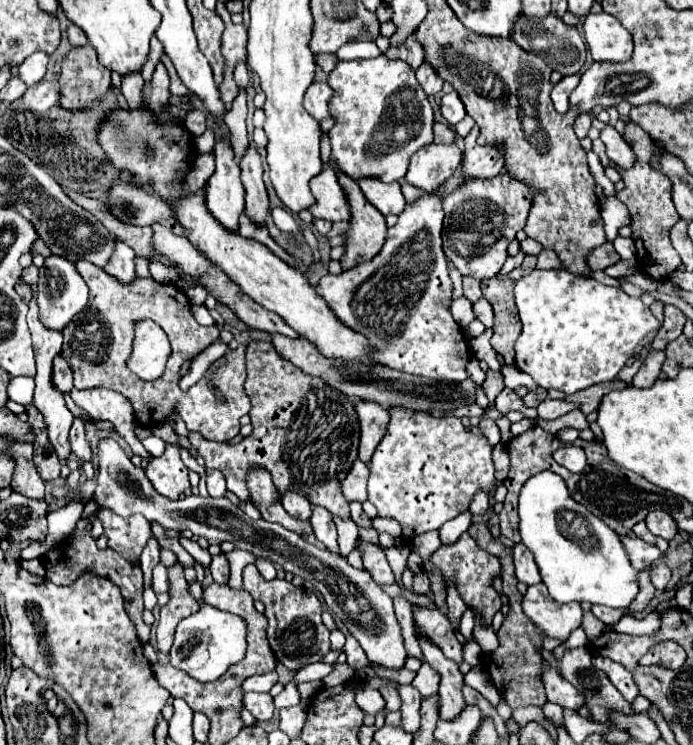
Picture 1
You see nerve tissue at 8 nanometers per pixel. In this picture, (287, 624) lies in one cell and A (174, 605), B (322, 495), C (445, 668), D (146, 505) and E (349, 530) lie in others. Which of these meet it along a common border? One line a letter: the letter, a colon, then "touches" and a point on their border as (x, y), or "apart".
A: apart
B: apart
C: apart
D: touches (318, 593)
E: apart

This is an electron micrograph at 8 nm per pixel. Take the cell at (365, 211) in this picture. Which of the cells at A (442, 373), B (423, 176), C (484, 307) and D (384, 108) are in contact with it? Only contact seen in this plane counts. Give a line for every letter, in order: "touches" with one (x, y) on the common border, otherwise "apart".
A: touches (373, 256)
B: apart
C: apart
D: touches (349, 176)

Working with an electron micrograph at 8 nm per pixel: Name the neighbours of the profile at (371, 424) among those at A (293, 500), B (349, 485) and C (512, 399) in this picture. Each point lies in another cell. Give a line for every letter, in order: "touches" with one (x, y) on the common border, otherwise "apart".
A: apart
B: touches (363, 461)
C: apart

